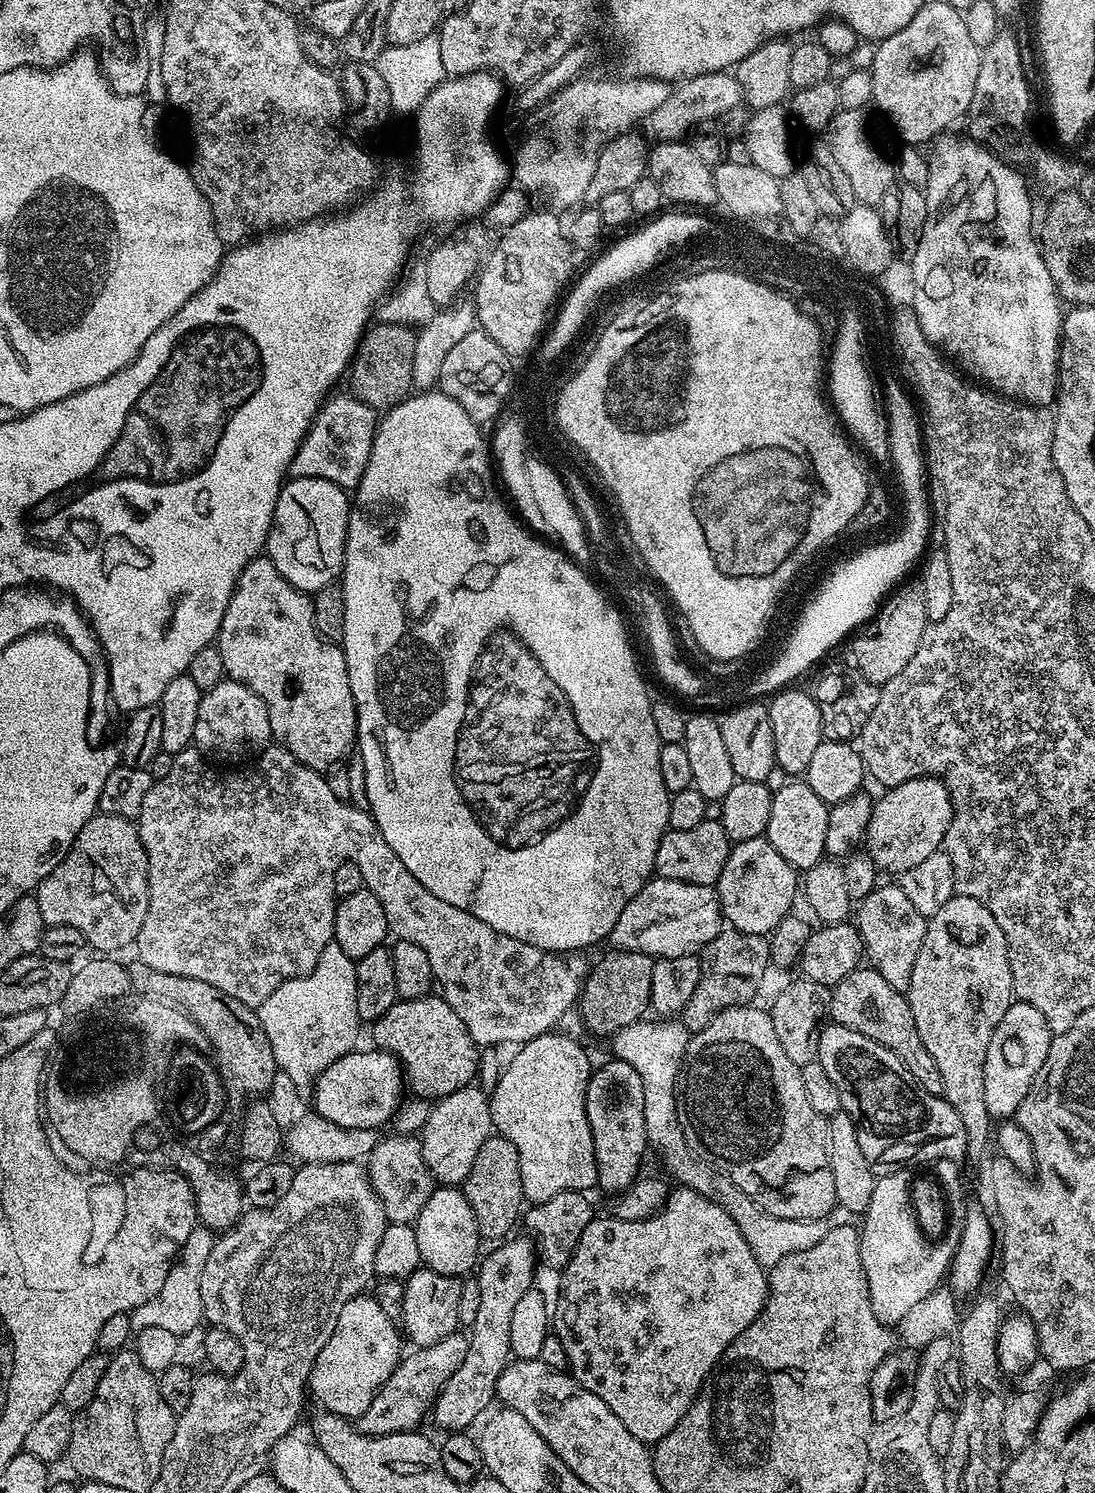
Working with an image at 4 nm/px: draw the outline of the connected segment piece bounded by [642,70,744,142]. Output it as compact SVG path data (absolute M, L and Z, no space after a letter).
M731 71L698 74L694 78L683 81L679 86L673 87L670 98L666 98L666 102L662 102L658 110L654 110L646 117L642 122L642 128L649 141L680 142L696 130L691 128L696 128L707 120L715 121L722 114L726 114L726 110L738 106L743 100L744 88L736 81Z

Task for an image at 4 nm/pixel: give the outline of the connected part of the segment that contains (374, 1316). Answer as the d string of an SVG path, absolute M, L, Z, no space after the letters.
M361 1294L346 1302L342 1314L338 1314L338 1326L334 1326L334 1334L330 1334L330 1342L322 1346L312 1375L308 1377L308 1388L311 1395L312 1392L316 1395L319 1407L339 1416L361 1416L400 1364L400 1340L402 1336L397 1325L386 1318L375 1295Z

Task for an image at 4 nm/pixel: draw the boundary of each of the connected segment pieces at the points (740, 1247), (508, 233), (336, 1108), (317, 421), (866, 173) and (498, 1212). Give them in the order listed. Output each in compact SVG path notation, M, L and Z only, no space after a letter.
M683 1186L673 1187L664 1205L645 1220L620 1220L611 1214L605 1214L601 1220L600 1217L593 1218L586 1230L582 1230L582 1238L578 1238L578 1246L572 1251L561 1276L564 1277L560 1280L560 1297L554 1300L550 1312L550 1328L562 1342L562 1350L566 1350L567 1371L582 1387L590 1390L590 1394L598 1394L598 1398L602 1398L602 1402L606 1402L606 1406L618 1414L622 1426L626 1426L634 1438L649 1446L655 1446L674 1430L677 1417L686 1415L696 1400L690 1398L695 1396L694 1388L704 1387L723 1360L725 1350L760 1317L768 1300L768 1272L750 1250L734 1218L730 1218L730 1214L726 1214L726 1210L722 1210L722 1206L718 1206L709 1196Z
M530 210L518 222L514 222L514 226L503 229L501 236L504 237L486 256L474 280L474 303L479 327L490 334L490 338L494 338L494 342L498 342L498 346L502 346L502 350L506 350L512 358L524 356L532 347L537 347L554 305L574 276L572 242L566 235L565 225L560 225L559 218L555 216L557 213L552 212Z
M383 1050L347 1052L338 1062L330 1062L311 1089L315 1115L347 1128L379 1129L395 1117L406 1092L406 1081L395 1055Z
M347 391L339 392L329 395L313 416L308 433L294 454L290 472L293 477L326 478L326 482L334 482L345 490L354 490L360 485L362 474L370 462L378 412Z
M840 108L828 125L826 132L834 150L834 158L842 165L842 171L854 189L854 198L857 204L883 205L886 190L897 183L898 164L888 153L888 144L880 133L880 128L868 117L869 113L862 108Z
M493 1134L486 1142L482 1142L474 1157L474 1166L470 1166L470 1174L464 1180L462 1191L470 1202L470 1210L474 1210L474 1222L478 1222L481 1237L485 1241L503 1241L509 1235L507 1232L518 1224L526 1204L522 1190L522 1170L514 1142L499 1134Z

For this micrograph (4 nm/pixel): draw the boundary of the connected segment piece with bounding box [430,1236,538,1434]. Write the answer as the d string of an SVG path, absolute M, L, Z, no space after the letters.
M526 1236L512 1239L493 1247L496 1249L479 1261L475 1279L478 1290L482 1290L482 1303L470 1325L466 1358L462 1366L458 1366L458 1370L450 1374L444 1388L436 1396L430 1413L430 1420L438 1427L445 1428L445 1433L463 1433L476 1419L479 1421L489 1411L488 1403L496 1400L498 1378L510 1362L510 1317L514 1314L518 1298L522 1298L522 1294L533 1287L535 1280L532 1279L536 1276L536 1268L538 1269L538 1256L533 1241Z

